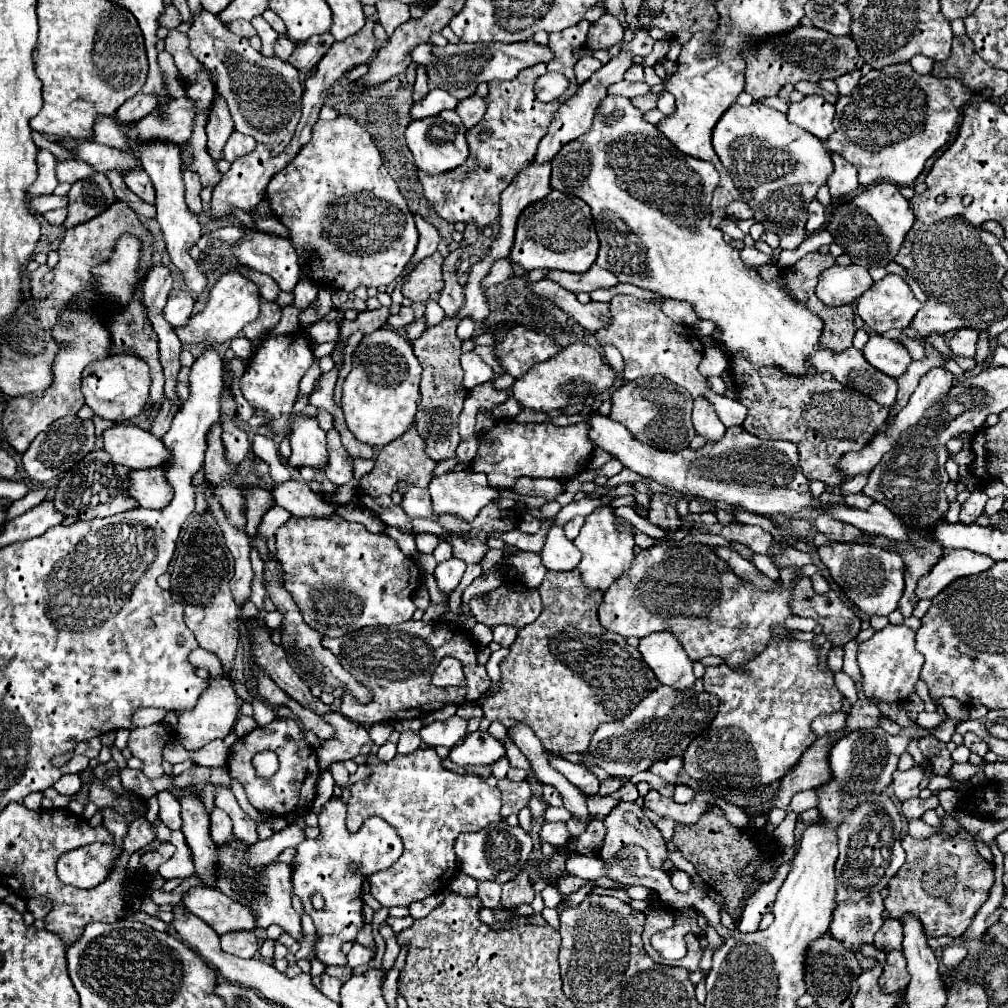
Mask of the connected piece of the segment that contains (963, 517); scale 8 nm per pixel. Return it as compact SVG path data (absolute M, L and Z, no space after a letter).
M972 490L970 498L962 504L960 512L960 522L962 524L974 524L976 518L984 512L984 504L988 500L988 494L984 490Z

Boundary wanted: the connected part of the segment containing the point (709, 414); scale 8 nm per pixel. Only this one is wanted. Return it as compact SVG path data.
M698 398L698 402L694 402L692 424L694 424L694 432L698 436L704 436L706 442L718 442L726 432L726 428L714 414L714 408L704 398Z

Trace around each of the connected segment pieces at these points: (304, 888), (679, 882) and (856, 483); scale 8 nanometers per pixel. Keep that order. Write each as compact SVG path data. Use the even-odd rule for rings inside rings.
M330 798L318 814L320 836L304 840L296 848L292 860L292 888L302 900L304 910L310 914L316 926L316 958L326 966L343 966L347 957L342 952L344 944L354 944L358 932L364 926L362 918L362 878L382 868L392 866L402 856L402 840L396 830L382 818L368 818L358 832L350 832L344 824L346 806L338 798ZM318 892L324 896L324 910L316 912L310 904L310 896Z
M674 870L670 876L672 876L672 886L674 886L678 892L688 892L688 890L690 890L692 878L690 878L686 872Z
M868 476L852 478L852 480L844 482L842 488L840 488L840 494L842 494L842 496L848 496L848 494L858 494L858 492L862 492L862 488L864 488L864 484L866 484L866 478L868 478Z

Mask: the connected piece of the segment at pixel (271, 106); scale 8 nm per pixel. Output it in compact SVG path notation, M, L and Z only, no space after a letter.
M204 8L192 16L192 26L186 36L190 40L190 52L214 74L216 90L226 98L236 130L254 136L256 142L280 154L300 118L300 72L280 58L262 58L246 38L230 34L218 16Z

